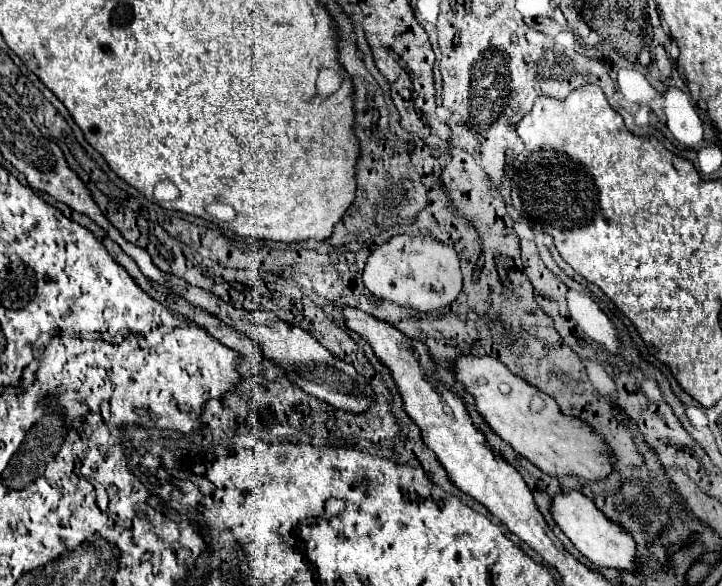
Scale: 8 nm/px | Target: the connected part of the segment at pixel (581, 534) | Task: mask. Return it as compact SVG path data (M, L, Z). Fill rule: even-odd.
M577 490L557 494L551 500L551 514L553 514L555 524L573 542L573 546L583 556L587 556L595 566L607 566L607 568L619 568L619 570L637 570L633 566L633 558L635 558L635 542L633 542L633 538L623 528L619 528L611 520L607 520L597 510L597 506L593 504L591 498L583 496Z

